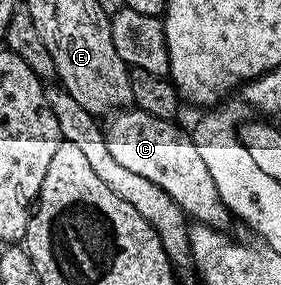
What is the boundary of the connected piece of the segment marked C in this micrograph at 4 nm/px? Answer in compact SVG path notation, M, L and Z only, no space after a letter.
M123 109L112 114L106 123L109 153L113 153L118 164L165 189L165 193L169 193L169 197L181 208L183 214L196 224L227 229L233 223L232 216L217 193L217 185L213 185L213 176L209 174L205 160L201 153L197 153L196 143L186 130L182 131L178 127L178 122L153 117L138 109Z

